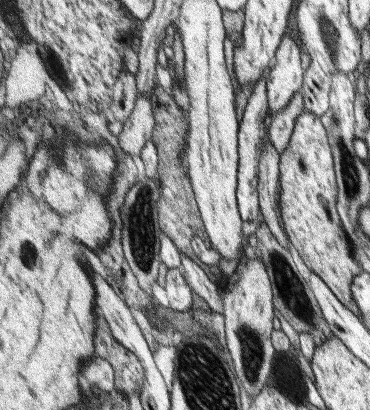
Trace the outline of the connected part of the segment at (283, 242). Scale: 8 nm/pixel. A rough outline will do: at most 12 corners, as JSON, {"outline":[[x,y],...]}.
{"outline":[[263,137],[258,160],[258,205],[263,223],[282,248],[274,195],[279,153]]}

